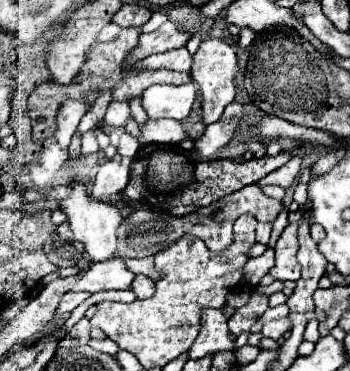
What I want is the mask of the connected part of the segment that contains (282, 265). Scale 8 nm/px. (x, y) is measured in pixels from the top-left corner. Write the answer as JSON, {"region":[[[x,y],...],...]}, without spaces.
{"region":[[[299,223],[287,225],[275,245],[275,265],[269,269],[269,275],[273,275],[273,279],[297,281],[301,275],[301,265],[297,263],[297,227]]]}

